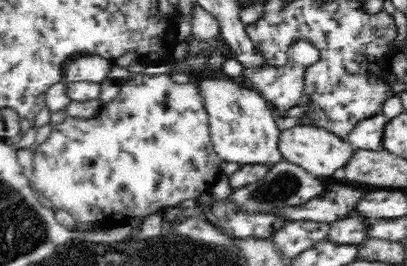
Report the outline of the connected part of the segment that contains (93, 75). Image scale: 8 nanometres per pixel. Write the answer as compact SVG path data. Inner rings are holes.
M82 55L64 66L64 81L101 83L111 70L114 61L99 55Z

